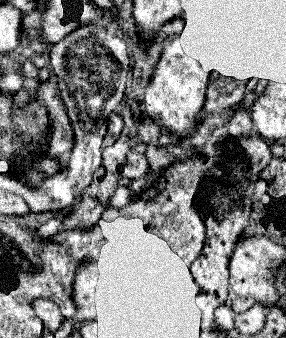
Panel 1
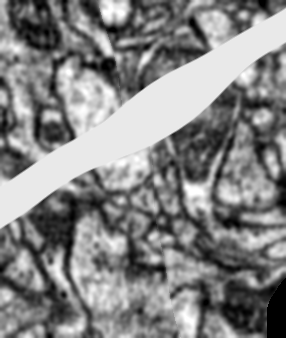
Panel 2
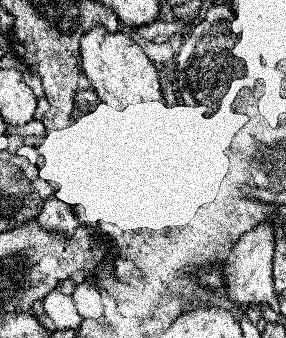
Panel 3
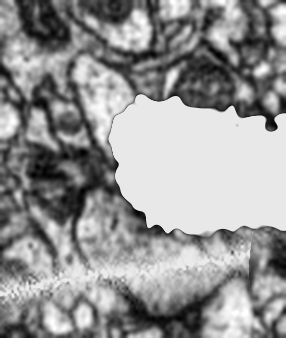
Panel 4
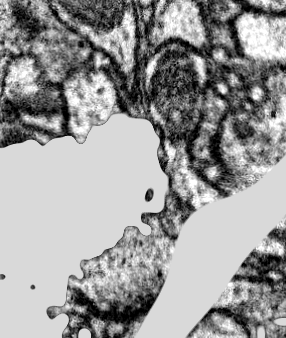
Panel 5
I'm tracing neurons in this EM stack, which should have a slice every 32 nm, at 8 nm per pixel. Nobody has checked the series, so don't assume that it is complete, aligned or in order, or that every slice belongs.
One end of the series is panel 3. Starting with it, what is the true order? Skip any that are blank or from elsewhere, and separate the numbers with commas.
3, 2, 4, 1, 5

